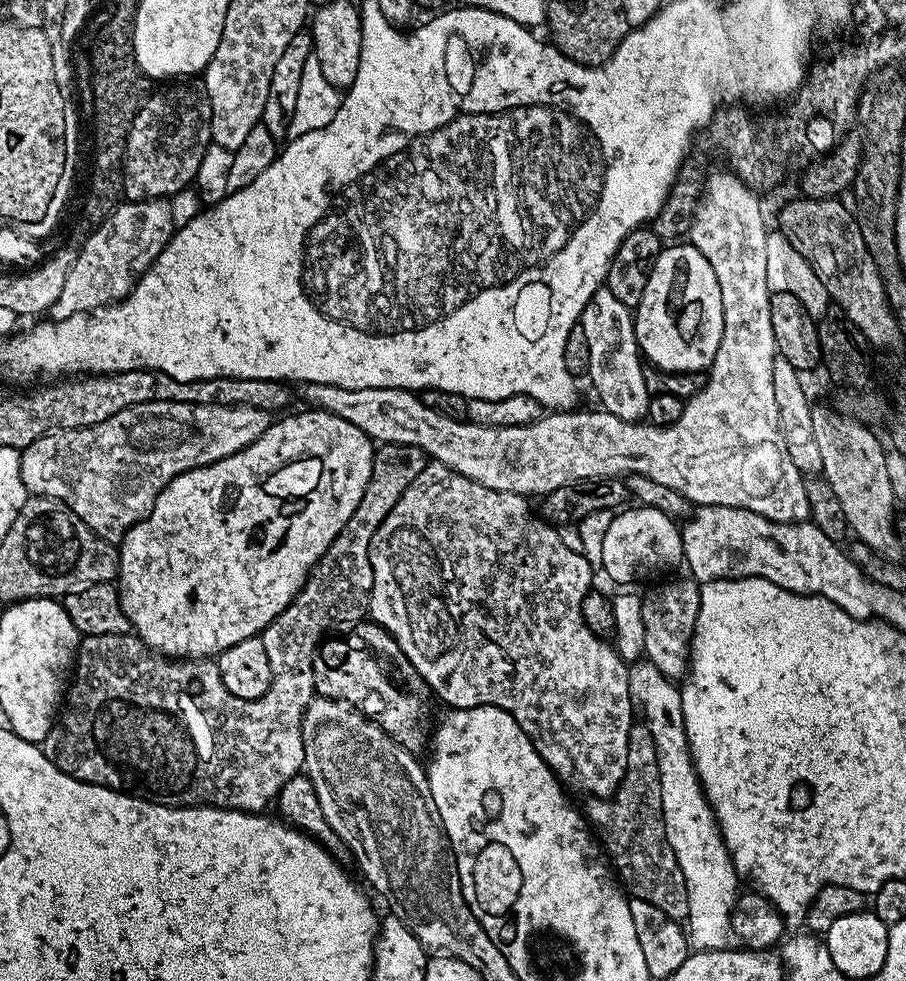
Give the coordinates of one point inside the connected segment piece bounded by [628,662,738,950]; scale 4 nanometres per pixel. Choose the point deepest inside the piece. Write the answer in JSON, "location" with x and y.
{"location":[711,878]}

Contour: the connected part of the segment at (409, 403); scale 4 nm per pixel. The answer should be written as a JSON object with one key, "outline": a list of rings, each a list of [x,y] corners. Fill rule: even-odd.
{"outline":[[[712,170],[708,174],[704,192],[696,203],[696,213],[687,239],[695,248],[702,250],[702,258],[710,262],[714,278],[718,278],[724,319],[722,342],[718,342],[718,354],[714,354],[704,388],[686,400],[682,418],[678,418],[678,422],[668,428],[651,422],[623,420],[603,410],[556,410],[541,415],[532,424],[518,426],[474,424],[469,419],[455,420],[431,409],[423,404],[415,391],[407,388],[343,388],[310,382],[299,385],[299,399],[301,396],[308,403],[305,405],[309,409],[346,418],[350,426],[358,426],[358,430],[362,430],[374,442],[422,450],[435,463],[444,464],[482,486],[490,486],[490,490],[543,498],[574,482],[642,474],[646,478],[654,478],[654,482],[662,482],[662,486],[670,486],[670,490],[678,490],[678,494],[696,506],[710,504],[741,508],[783,524],[807,521],[810,517],[810,502],[806,502],[805,477],[797,472],[794,462],[790,462],[790,454],[786,454],[778,422],[778,402],[774,399],[774,362],[778,353],[774,342],[774,326],[770,326],[772,293],[768,291],[766,282],[766,238],[770,228],[764,225],[760,200],[761,197],[735,171]]]}

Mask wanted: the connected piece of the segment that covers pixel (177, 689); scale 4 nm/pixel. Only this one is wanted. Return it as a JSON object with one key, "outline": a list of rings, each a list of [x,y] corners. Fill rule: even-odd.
{"outline":[[[98,634],[97,636],[85,636],[80,641],[76,650],[76,662],[74,675],[70,680],[70,687],[66,692],[66,703],[59,713],[58,719],[53,723],[50,734],[42,745],[44,753],[70,778],[81,780],[87,784],[106,786],[110,790],[119,790],[131,794],[136,798],[143,798],[152,801],[157,806],[165,808],[198,808],[207,806],[210,808],[229,808],[239,812],[263,813],[268,803],[275,801],[280,795],[284,783],[291,776],[297,775],[305,767],[304,746],[306,733],[303,727],[284,728],[287,724],[301,723],[302,716],[299,711],[288,708],[288,696],[280,689],[280,686],[273,687],[271,693],[263,700],[247,700],[238,698],[226,690],[226,682],[222,682],[222,674],[218,670],[216,660],[190,660],[187,658],[169,658],[154,654],[141,642],[139,636],[129,634]]]}

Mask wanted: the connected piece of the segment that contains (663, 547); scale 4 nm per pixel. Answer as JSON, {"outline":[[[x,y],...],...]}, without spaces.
{"outline":[[[628,506],[617,511],[610,522],[610,530],[606,530],[606,539],[602,541],[603,575],[608,575],[616,584],[624,584],[620,586],[632,586],[635,580],[648,580],[659,572],[681,567],[684,547],[680,533],[677,521],[662,510]]]}

